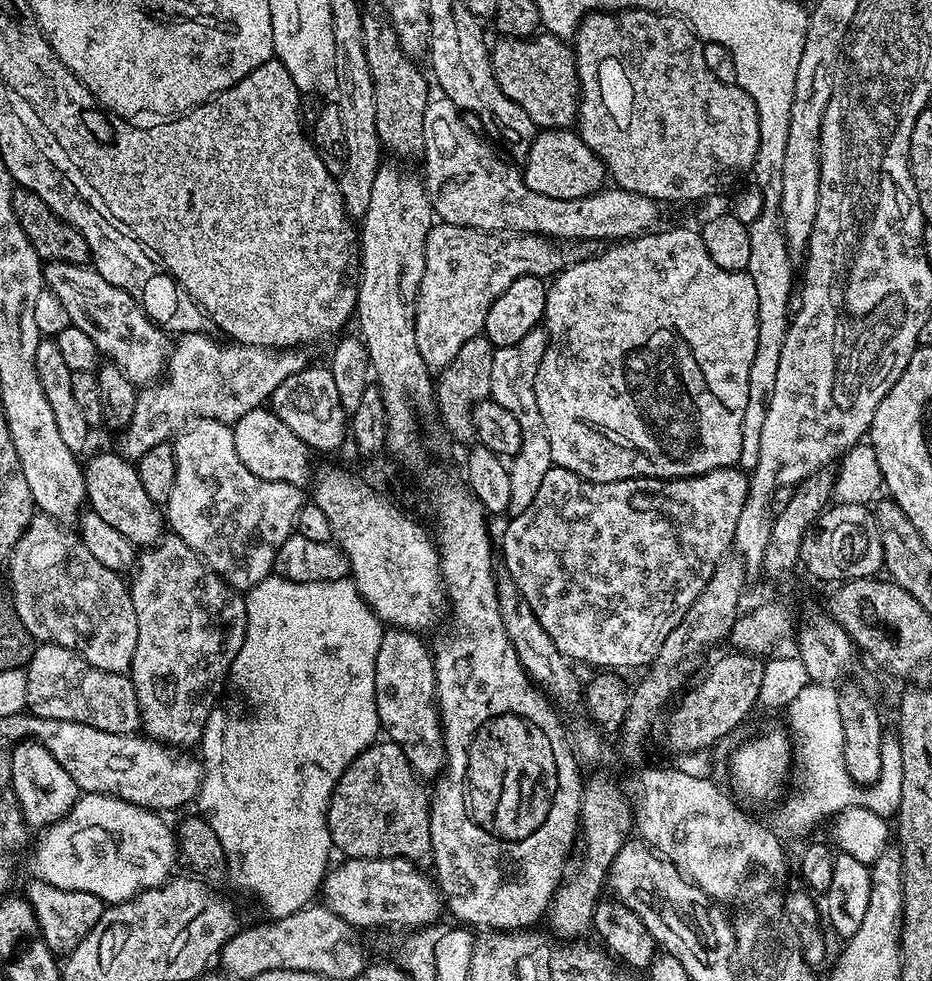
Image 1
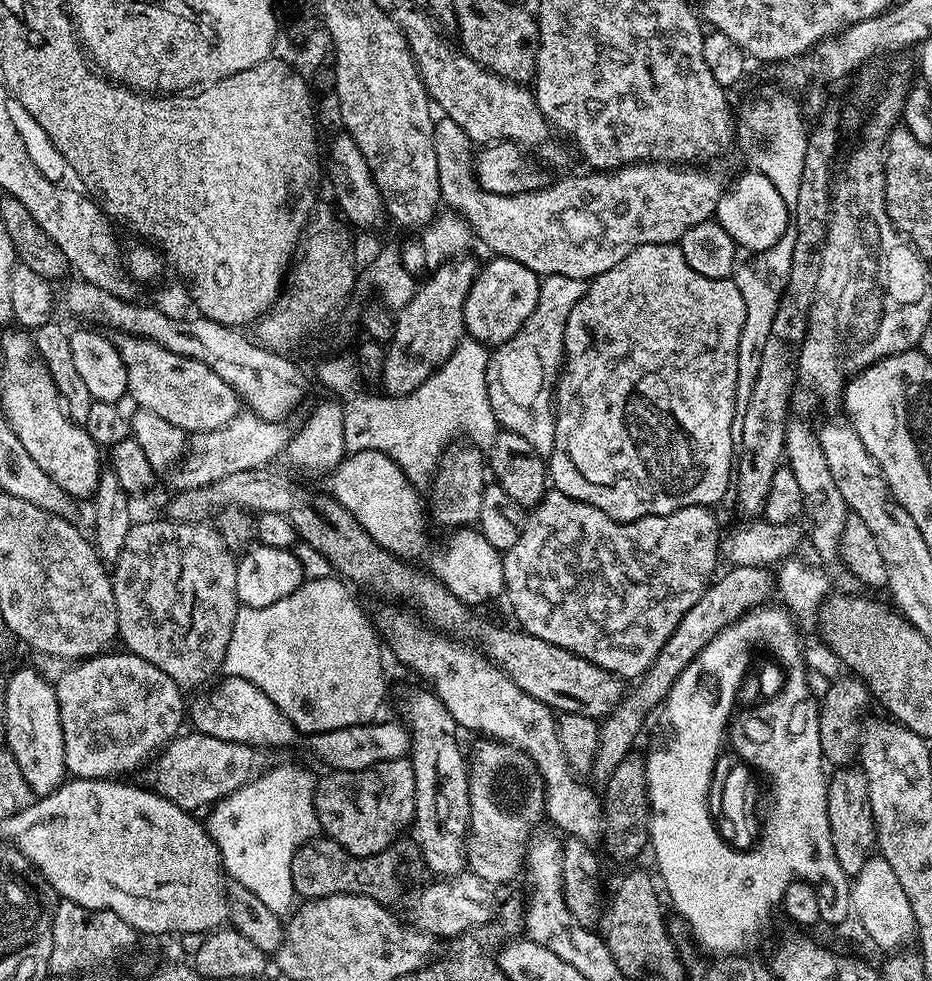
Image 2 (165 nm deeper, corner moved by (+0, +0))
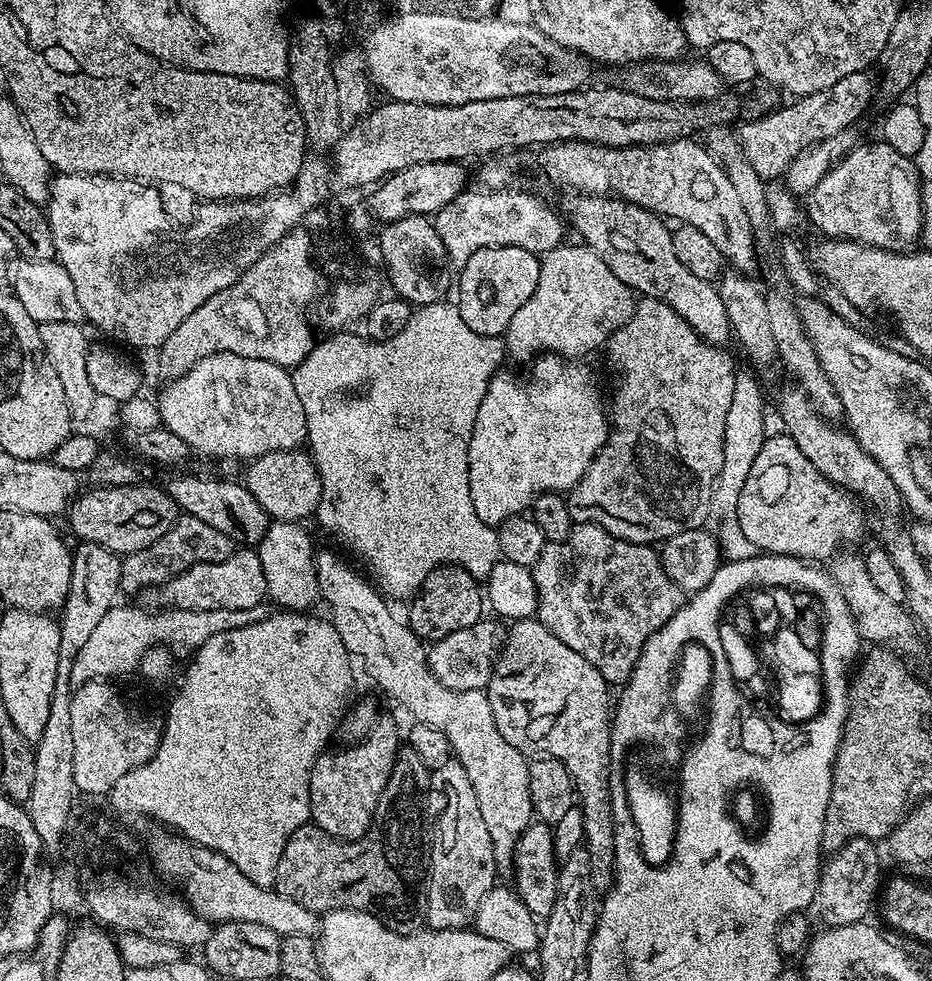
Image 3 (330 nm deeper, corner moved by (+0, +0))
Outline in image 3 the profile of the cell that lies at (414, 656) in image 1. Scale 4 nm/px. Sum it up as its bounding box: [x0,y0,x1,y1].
[426,758,497,929]

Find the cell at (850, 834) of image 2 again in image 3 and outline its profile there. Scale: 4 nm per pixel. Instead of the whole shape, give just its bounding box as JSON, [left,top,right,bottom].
[815,838,880,928]

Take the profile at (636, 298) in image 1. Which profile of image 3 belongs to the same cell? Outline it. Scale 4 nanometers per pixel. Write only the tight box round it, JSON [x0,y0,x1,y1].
[570,298,738,542]

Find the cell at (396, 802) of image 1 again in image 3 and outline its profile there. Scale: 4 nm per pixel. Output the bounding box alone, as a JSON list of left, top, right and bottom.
[310,715,402,840]

